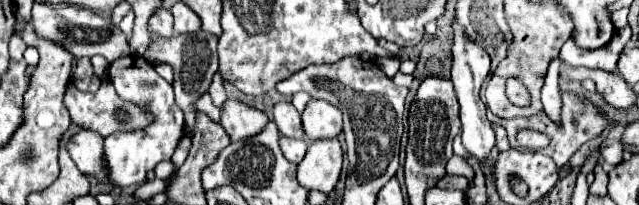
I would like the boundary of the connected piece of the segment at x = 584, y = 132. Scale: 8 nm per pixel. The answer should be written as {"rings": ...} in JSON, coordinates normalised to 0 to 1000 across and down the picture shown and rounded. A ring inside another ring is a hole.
{"rings":[[[895,454],[879,463],[879,502],[883,502],[883,522],[879,522],[879,620],[870,620],[870,600],[864,600],[864,590],[854,571],[854,551],[836,561],[836,571],[829,571],[829,580],[823,580],[823,571],[782,580],[782,571],[772,561],[768,541],[762,541],[762,571],[768,600],[782,600],[782,610],[795,639],[795,678],[798,678],[798,707],[801,707],[801,717],[811,717],[808,649],[817,639],[817,629],[836,629],[836,639],[845,639],[845,649],[861,659],[861,698],[858,698],[858,717],[848,727],[848,746],[858,756],[858,766],[864,766],[867,795],[873,795],[873,815],[883,815],[883,805],[889,795],[889,776],[895,766],[895,746],[898,746],[914,688],[936,668],[936,659],[951,620],[951,590],[948,590],[942,561],[936,561],[936,541],[933,541],[933,522],[930,522],[926,502],[917,502],[917,493],[905,483],[905,473],[895,463]]]}

